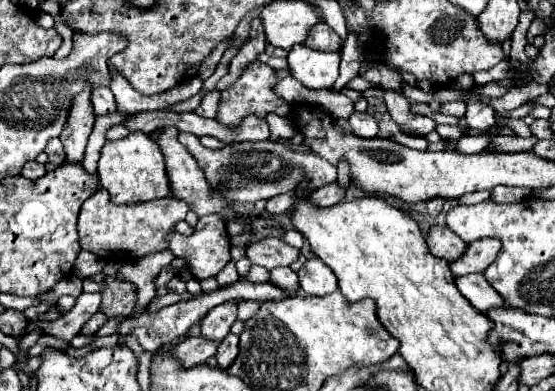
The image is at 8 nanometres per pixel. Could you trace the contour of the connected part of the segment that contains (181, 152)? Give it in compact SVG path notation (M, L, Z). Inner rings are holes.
M159 127L157 129L159 133L159 147L161 147L161 153L165 157L165 167L167 167L167 177L169 177L169 185L171 185L171 191L175 197L183 199L183 201L191 201L193 205L193 211L203 217L207 213L217 213L221 215L223 219L233 219L237 213L233 213L229 209L229 205L223 205L223 201L219 201L219 197L211 197L211 189L207 189L207 181L203 177L203 171L199 169L197 161L187 153L187 149L183 145L179 145L177 141L177 135L179 135L179 129L177 127Z

